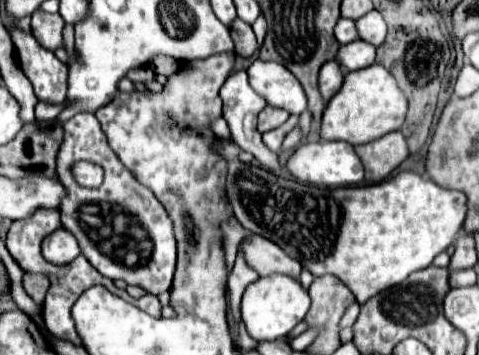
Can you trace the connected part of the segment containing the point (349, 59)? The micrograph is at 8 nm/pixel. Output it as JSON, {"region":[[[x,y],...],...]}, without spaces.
{"region":[[[354,40],[350,44],[344,44],[336,52],[336,62],[346,72],[366,68],[366,66],[374,64],[374,58],[376,58],[376,48],[370,46],[368,42],[362,42],[362,40]]]}

